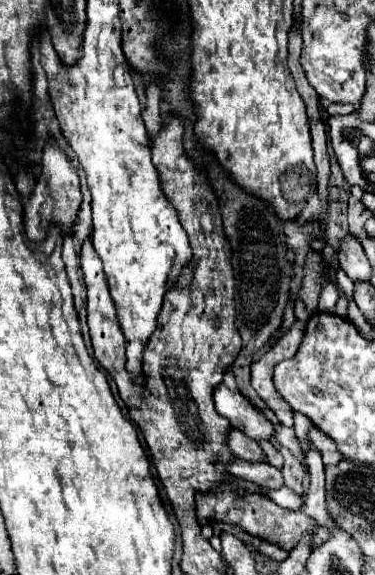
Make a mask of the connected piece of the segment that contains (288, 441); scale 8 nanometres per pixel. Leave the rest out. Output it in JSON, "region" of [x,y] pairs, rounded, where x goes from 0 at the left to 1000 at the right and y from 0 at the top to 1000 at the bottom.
{"region":[[[731,737],[731,762],[768,783],[779,783],[784,793],[795,793],[805,800],[805,783],[800,783],[800,769],[784,758],[779,744],[763,744],[757,737]]]}

